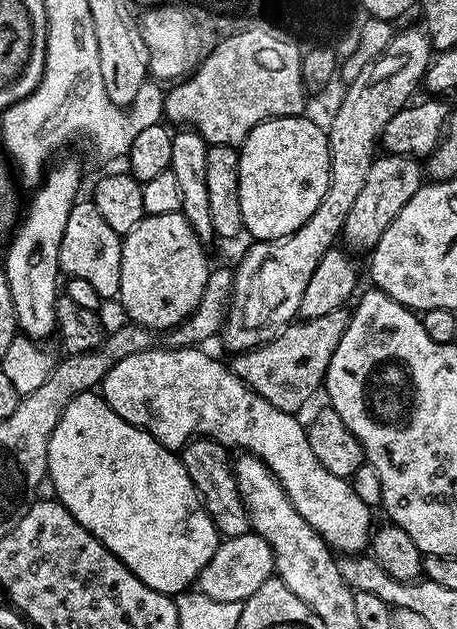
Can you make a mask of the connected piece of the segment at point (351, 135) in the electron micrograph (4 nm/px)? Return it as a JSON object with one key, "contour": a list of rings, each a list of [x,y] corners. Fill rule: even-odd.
{"contour":[[[399,28],[388,43],[387,49],[374,61],[368,62],[360,75],[345,86],[340,109],[326,134],[330,148],[330,178],[328,191],[324,191],[324,199],[320,199],[320,207],[312,211],[312,219],[308,219],[308,223],[304,223],[304,227],[297,229],[292,236],[271,241],[254,241],[251,249],[243,255],[242,262],[236,267],[233,266],[234,286],[230,292],[230,306],[226,309],[226,322],[223,323],[220,334],[220,341],[231,349],[231,354],[246,353],[249,349],[266,345],[276,335],[284,332],[287,325],[298,317],[300,299],[304,296],[304,287],[308,287],[308,279],[312,279],[312,271],[316,271],[316,263],[324,259],[329,249],[335,248],[336,242],[342,236],[344,219],[348,219],[352,202],[364,188],[364,179],[368,175],[368,167],[372,167],[374,162],[384,127],[392,119],[392,115],[411,104],[410,96],[413,95],[414,88],[417,85],[419,88],[420,82],[425,78],[431,60],[432,46],[425,32],[421,28]]]}

